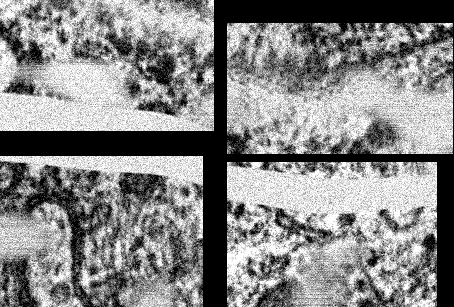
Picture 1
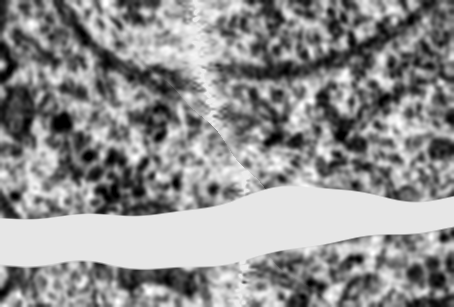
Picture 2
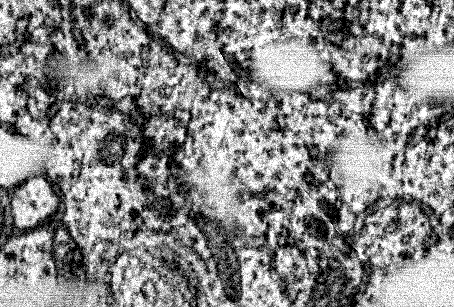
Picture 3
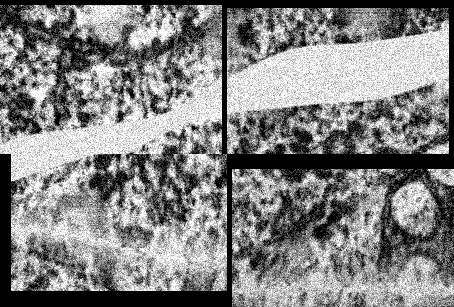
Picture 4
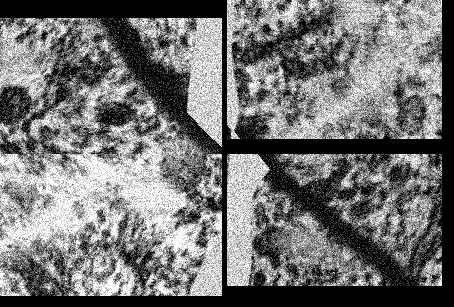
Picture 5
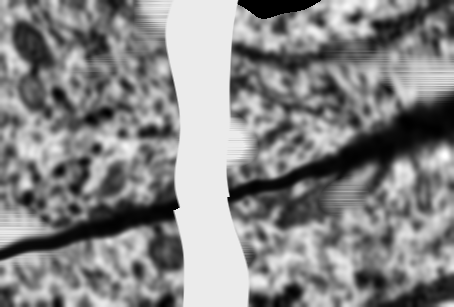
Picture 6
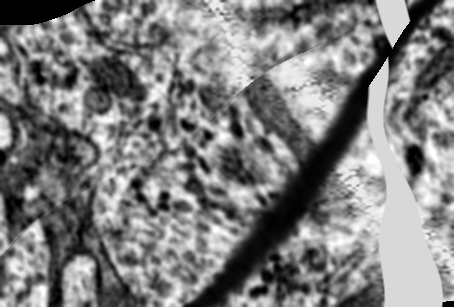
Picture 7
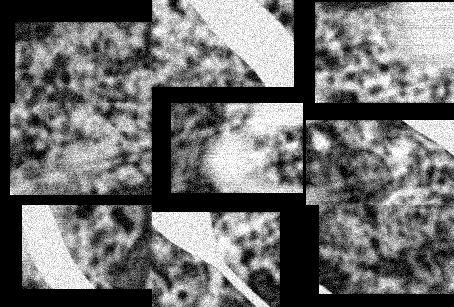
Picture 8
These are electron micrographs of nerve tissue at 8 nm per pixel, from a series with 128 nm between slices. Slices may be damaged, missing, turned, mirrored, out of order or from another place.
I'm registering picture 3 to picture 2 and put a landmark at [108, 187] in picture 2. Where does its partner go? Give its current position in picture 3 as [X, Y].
[141, 173]

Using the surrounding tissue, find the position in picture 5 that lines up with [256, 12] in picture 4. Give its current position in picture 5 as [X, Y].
[365, 35]

